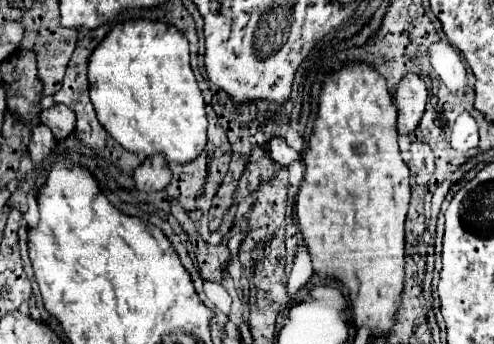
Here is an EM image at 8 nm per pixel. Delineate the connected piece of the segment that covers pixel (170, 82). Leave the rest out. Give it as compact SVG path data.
M144 17L122 19L88 57L88 85L98 121L124 149L144 155L164 153L168 163L192 161L204 149L208 129L204 97L190 67L188 39L174 25Z

